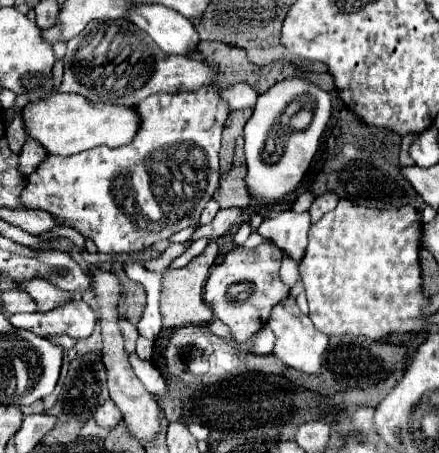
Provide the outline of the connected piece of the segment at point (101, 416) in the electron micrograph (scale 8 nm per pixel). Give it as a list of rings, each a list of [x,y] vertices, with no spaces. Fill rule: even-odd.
[[[108,399],[108,401],[96,411],[94,419],[96,419],[96,423],[98,423],[100,427],[110,427],[110,429],[112,429],[112,427],[118,425],[118,421],[122,419],[122,413],[120,413],[120,409],[116,409],[116,403]]]

